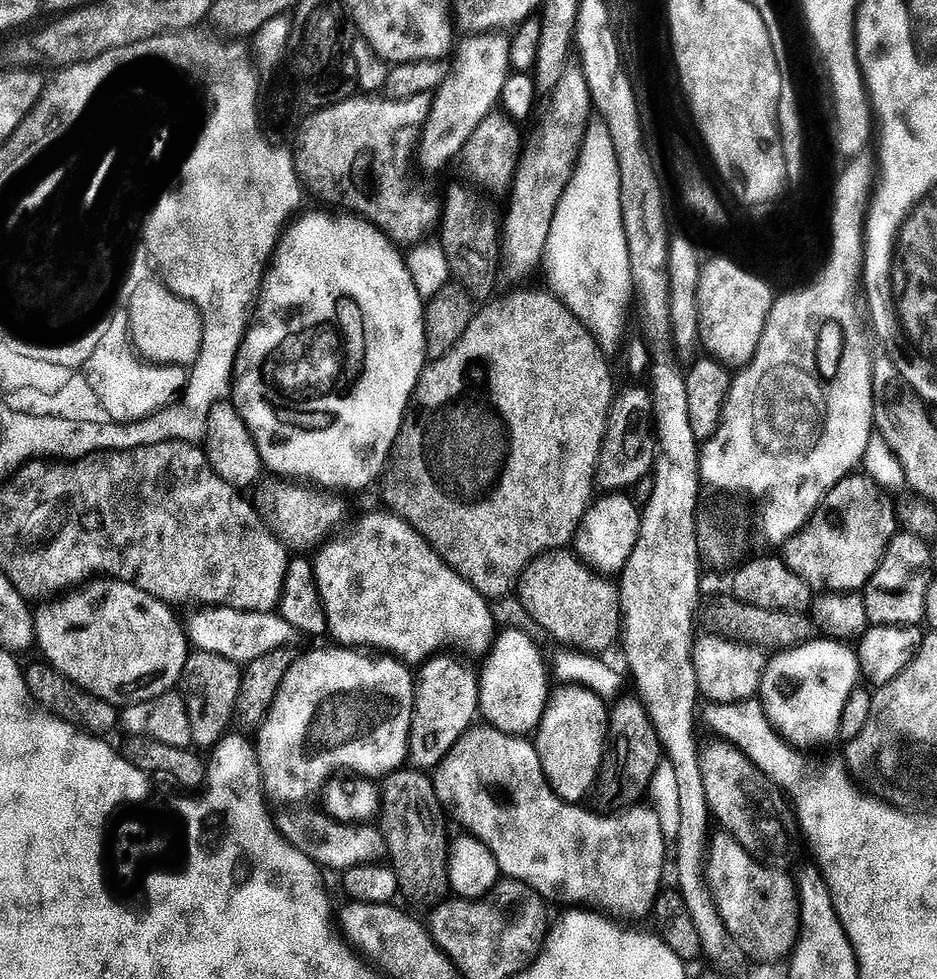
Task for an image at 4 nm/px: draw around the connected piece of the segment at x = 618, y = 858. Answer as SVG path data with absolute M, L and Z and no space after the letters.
M540 784L540 788L527 788L528 796L532 796L532 800L528 800L528 804L532 804L532 808L527 808L527 812L513 811L511 823L520 829L520 833L524 836L540 836L540 840L515 840L512 837L511 831L507 836L504 836L504 840L492 840L491 846L488 848L494 854L494 858L500 866L501 873L507 879L517 880L522 882L526 886L530 886L539 896L544 897L549 902L555 902L557 900L560 904L572 904L568 906L574 906L576 902L584 902L592 898L603 900L604 904L608 908L617 908L620 912L625 912L628 916L644 916L653 911L656 897L661 891L661 880L663 878L664 865L670 860L668 855L668 843L670 843L669 837L665 835L664 826L659 821L659 816L654 814L654 810L651 806L632 806L627 810L620 810L617 816L599 816L596 812L587 812L587 807L579 804L567 804L560 796L556 795L551 784Z

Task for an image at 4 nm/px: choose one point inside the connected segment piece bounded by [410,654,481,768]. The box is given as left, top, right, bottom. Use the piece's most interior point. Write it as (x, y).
(454, 691)

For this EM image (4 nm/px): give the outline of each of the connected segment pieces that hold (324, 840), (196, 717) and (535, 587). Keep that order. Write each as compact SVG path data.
M284 806L280 813L275 813L276 829L288 843L303 850L318 866L337 868L344 874L350 868L360 868L364 864L383 861L389 855L387 842L381 829L375 823L344 824L334 819L323 810L311 812L308 806Z
M193 651L184 667L182 695L188 702L192 742L197 749L212 750L229 735L232 719L238 716L241 665L218 653Z
M575 555L563 556L536 573L532 582L527 581L523 585L524 608L554 639L572 644L571 647L581 653L603 655L602 652L617 644L618 638L620 642L624 630L621 589L616 582L610 581L613 579L601 574L583 559Z

